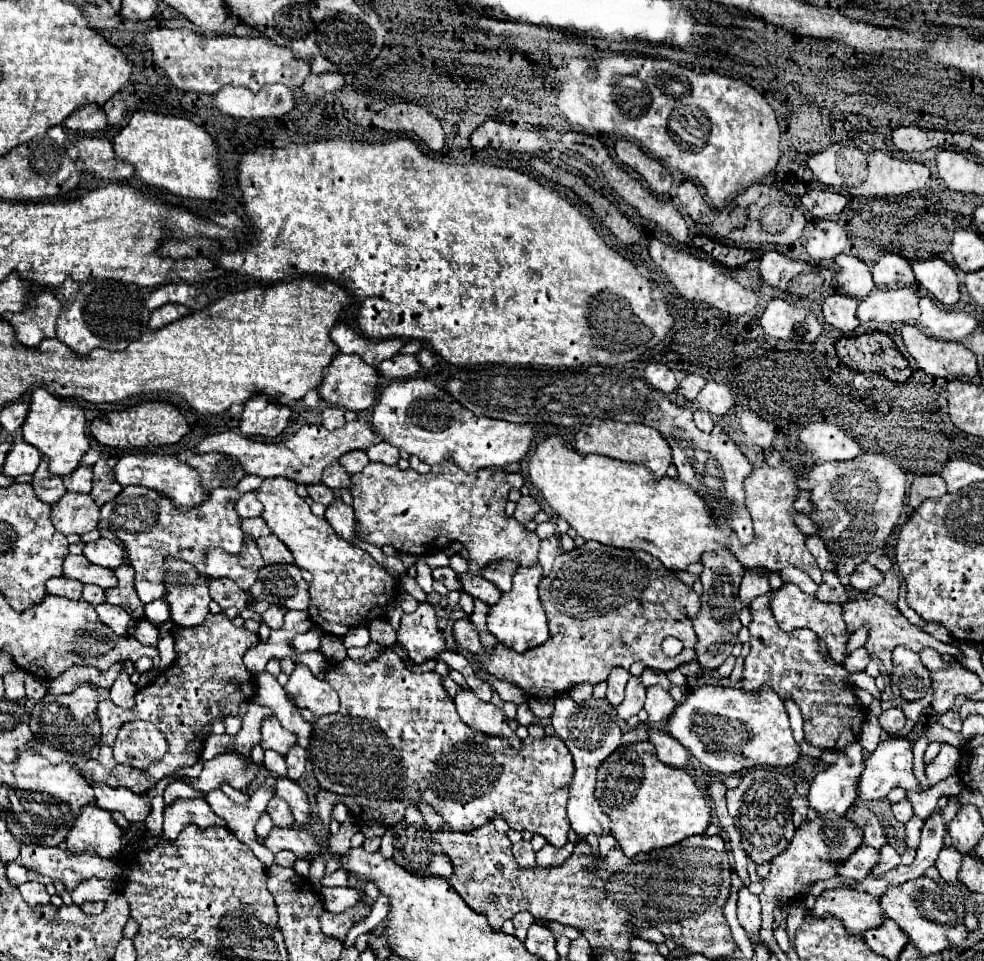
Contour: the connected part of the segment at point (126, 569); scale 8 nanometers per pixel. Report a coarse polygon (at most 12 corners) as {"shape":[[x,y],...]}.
{"shape":[[129,564],[115,570],[117,586],[105,600],[143,618],[145,606],[135,590],[135,570]]}

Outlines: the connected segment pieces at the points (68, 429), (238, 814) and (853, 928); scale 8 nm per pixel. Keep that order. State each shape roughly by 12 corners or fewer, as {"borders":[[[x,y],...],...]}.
{"borders":[[[33,390],[25,442],[71,474],[89,450],[83,410]],[[275,776],[247,804],[231,802],[221,790],[203,794],[211,810],[267,868],[273,854],[257,842],[255,824],[273,796]],[[849,888],[821,892],[805,914],[839,918],[849,934],[877,928],[879,898]]]}

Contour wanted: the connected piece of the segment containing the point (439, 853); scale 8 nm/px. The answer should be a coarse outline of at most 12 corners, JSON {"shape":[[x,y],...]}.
{"shape":[[421,812],[393,826],[395,862],[419,876],[449,878],[449,856]]}

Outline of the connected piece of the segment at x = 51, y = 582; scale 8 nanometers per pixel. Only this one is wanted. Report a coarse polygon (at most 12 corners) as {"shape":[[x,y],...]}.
{"shape":[[65,576],[47,580],[53,596],[79,600],[81,582]]}

